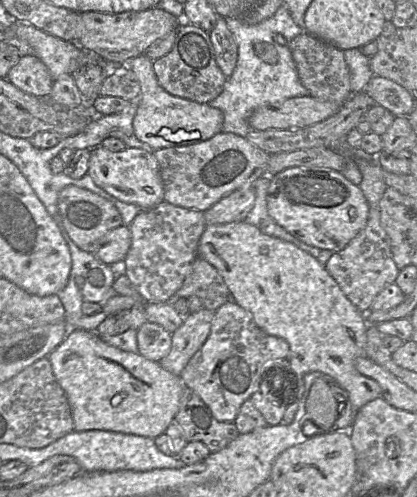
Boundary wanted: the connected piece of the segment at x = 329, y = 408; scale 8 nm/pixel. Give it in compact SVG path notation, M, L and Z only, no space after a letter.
M315 380L311 385L305 410L304 420L309 417L320 428L332 426L338 416L338 403L325 380Z

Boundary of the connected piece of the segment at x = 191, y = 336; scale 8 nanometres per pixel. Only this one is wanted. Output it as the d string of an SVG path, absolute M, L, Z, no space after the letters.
M202 308L188 313L182 325L172 334L172 344L168 355L159 363L170 373L179 376L183 369L207 339L214 312Z

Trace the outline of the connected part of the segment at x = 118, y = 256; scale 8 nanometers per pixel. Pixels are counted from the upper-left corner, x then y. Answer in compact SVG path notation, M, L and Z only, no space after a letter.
M121 225L106 233L101 239L95 255L100 261L108 265L121 262L125 260L131 242L132 235L129 226Z

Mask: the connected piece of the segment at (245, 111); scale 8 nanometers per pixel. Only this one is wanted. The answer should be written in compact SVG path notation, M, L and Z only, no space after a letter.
M285 4L272 17L259 24L247 24L238 18L225 19L238 46L238 60L221 94L208 104L223 112L222 132L246 137L252 130L248 118L257 108L282 103L290 98L310 96L299 79L288 47L288 42L306 30L293 21Z

